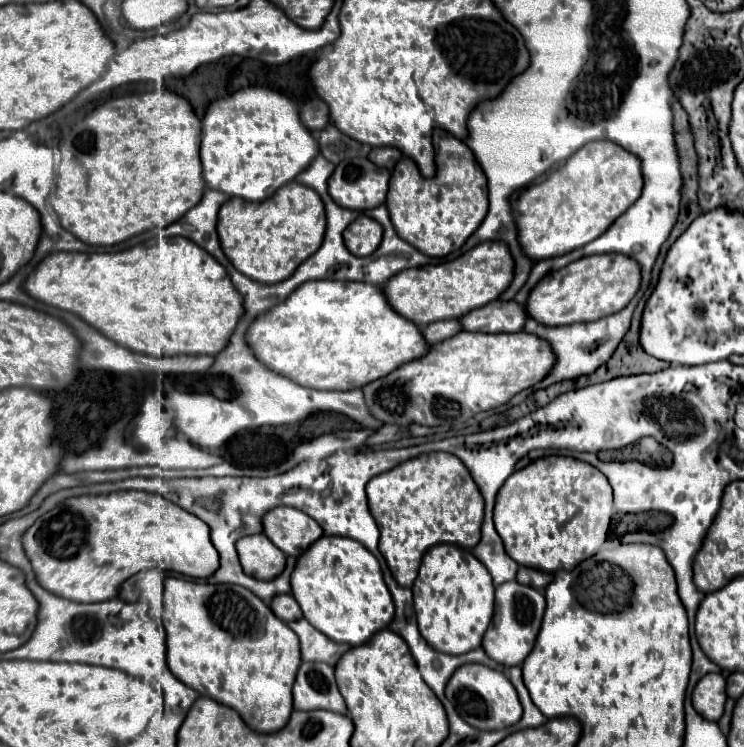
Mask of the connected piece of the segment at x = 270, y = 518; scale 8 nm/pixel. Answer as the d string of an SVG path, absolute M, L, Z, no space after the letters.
M276 507L262 517L266 537L290 557L302 555L320 535L320 525L294 507Z

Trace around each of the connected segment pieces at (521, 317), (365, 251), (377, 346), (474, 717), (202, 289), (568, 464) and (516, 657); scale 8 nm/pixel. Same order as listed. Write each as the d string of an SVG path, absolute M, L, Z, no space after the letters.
M490 301L488 305L466 313L460 321L464 321L464 331L516 333L526 321L526 311L514 301Z
M356 217L344 231L344 243L356 257L370 255L382 241L382 225L372 217Z
M308 281L308 283L300 285L300 289L292 291L286 301L276 305L276 309L268 309L268 313L256 317L250 323L250 327L246 331L246 343L252 345L252 353L256 353L256 359L260 359L260 363L268 365L268 369L288 377L290 381L296 381L298 385L304 385L304 387L310 387L310 389L338 389L338 391L360 389L368 381L376 381L376 379L388 375L390 371L394 371L398 365L402 365L406 361L412 361L412 359L418 359L418 357L422 357L426 353L426 341L420 335L418 325L414 325L412 321L408 321L408 319L400 317L398 313L394 313L390 309L390 305L386 303L386 297L384 297L380 287L368 285L368 283L356 283L356 281Z
M466 663L454 671L446 685L446 699L456 707L458 715L480 731L494 731L514 725L522 717L522 705L518 693L508 677L480 663Z
M184 237L152 239L116 253L52 253L52 257L44 257L34 267L22 287L42 303L78 315L110 341L152 357L180 353L216 355L226 347L236 321L244 313L242 299L224 267Z
M550 455L540 457L526 465L524 469L514 471L512 477L508 477L508 481L500 487L494 505L494 525L504 541L506 553L518 565L554 573L558 569L576 567L602 547L610 527L612 511L612 487L596 467L574 457Z
M516 581L498 585L496 603L494 603L494 621L492 621L492 625L488 625L488 633L484 633L484 641L482 641L486 655L506 667L520 665L534 647L544 609L546 609L546 599L540 591L536 591L528 585L520 585Z

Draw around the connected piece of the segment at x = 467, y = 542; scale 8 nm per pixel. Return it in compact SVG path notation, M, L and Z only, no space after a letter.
M452 453L420 455L376 475L366 485L366 497L380 529L380 553L402 587L414 583L422 555L430 547L452 543L470 549L480 541L484 499L464 463Z

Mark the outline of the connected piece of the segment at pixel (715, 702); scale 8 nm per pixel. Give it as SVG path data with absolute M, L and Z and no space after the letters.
M720 673L704 675L692 691L694 709L708 721L718 721L726 703L726 679Z

